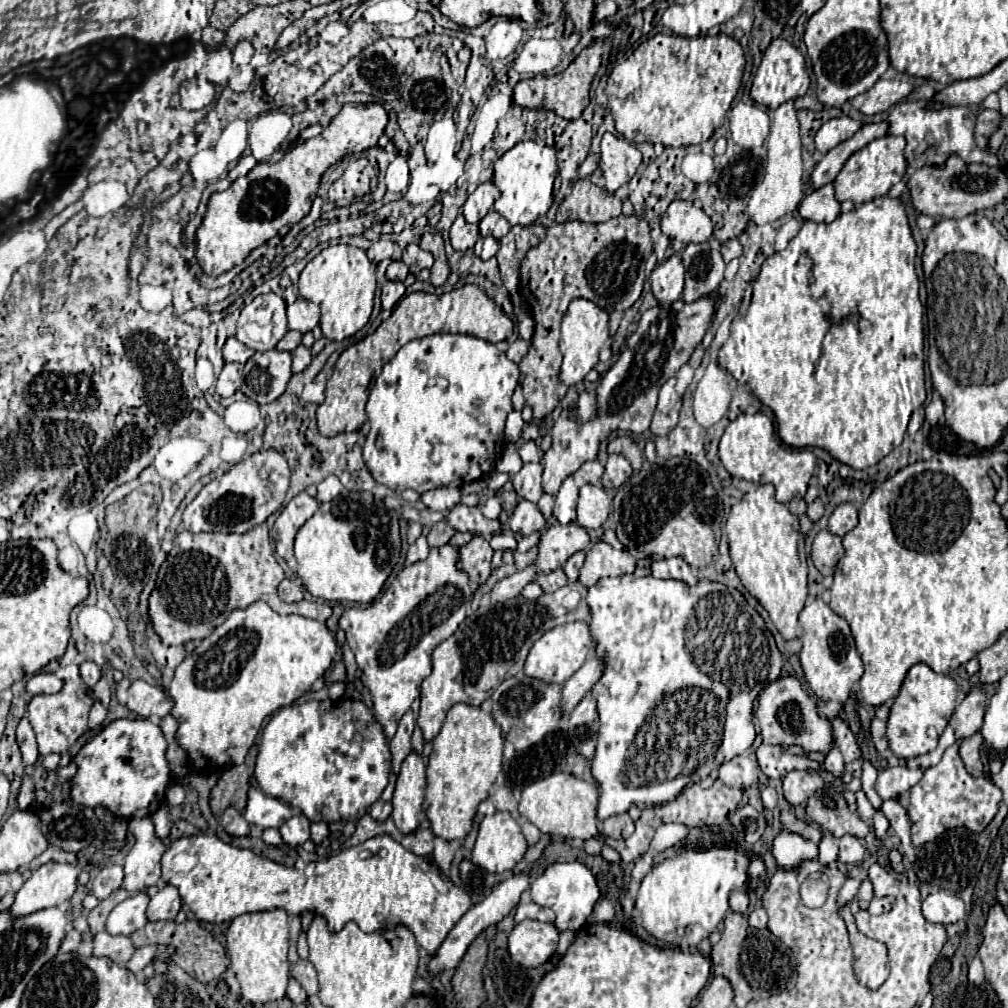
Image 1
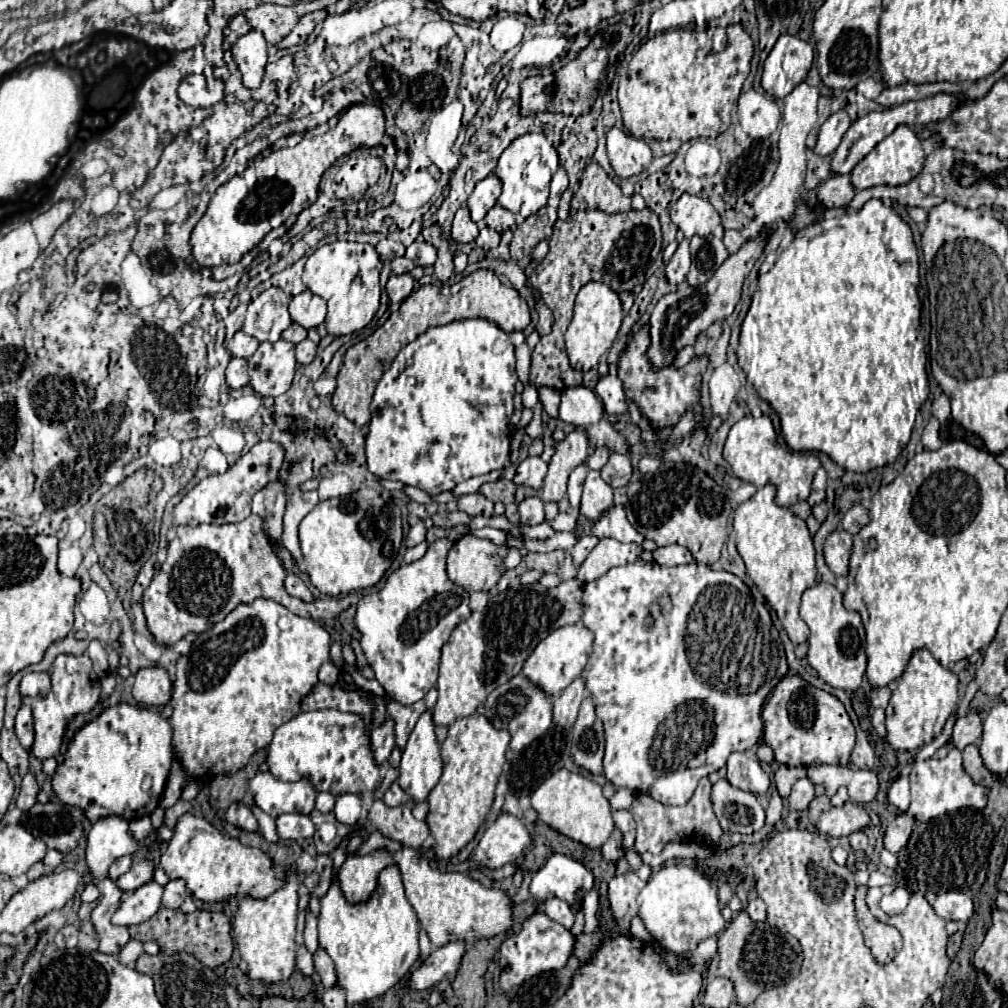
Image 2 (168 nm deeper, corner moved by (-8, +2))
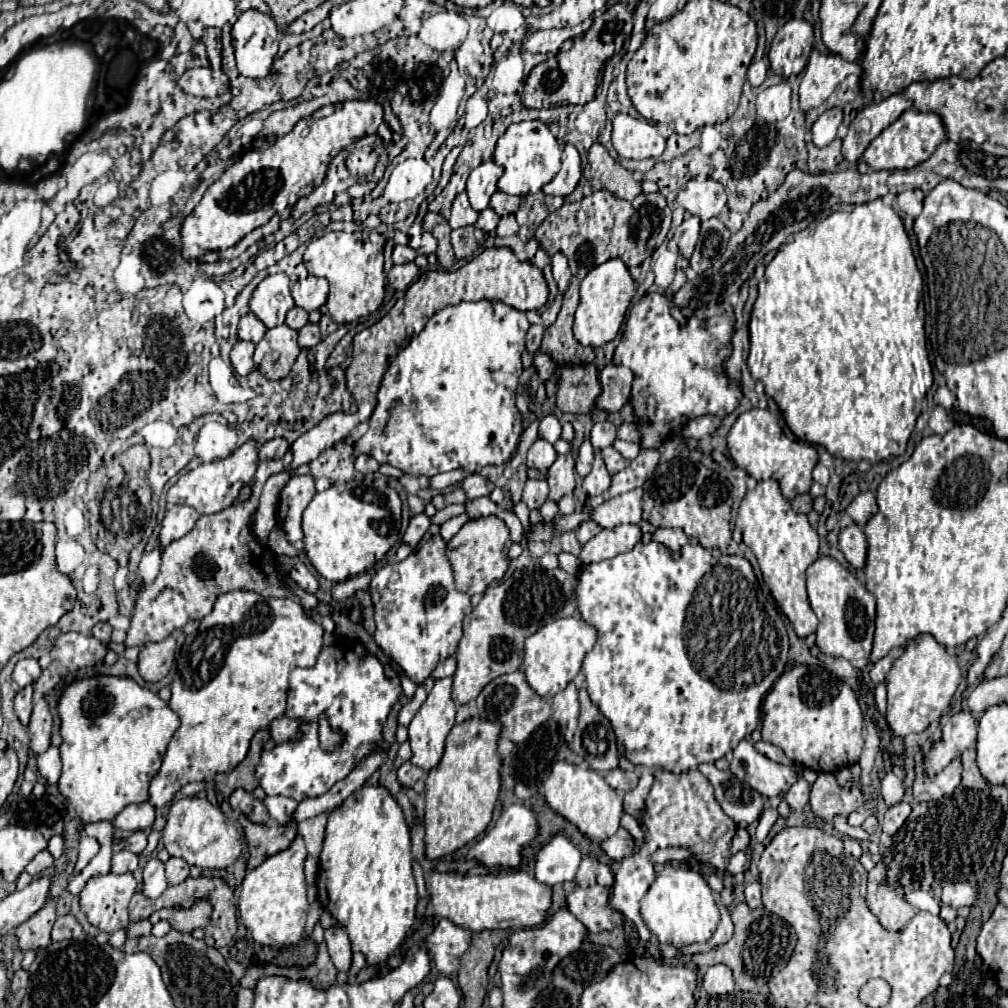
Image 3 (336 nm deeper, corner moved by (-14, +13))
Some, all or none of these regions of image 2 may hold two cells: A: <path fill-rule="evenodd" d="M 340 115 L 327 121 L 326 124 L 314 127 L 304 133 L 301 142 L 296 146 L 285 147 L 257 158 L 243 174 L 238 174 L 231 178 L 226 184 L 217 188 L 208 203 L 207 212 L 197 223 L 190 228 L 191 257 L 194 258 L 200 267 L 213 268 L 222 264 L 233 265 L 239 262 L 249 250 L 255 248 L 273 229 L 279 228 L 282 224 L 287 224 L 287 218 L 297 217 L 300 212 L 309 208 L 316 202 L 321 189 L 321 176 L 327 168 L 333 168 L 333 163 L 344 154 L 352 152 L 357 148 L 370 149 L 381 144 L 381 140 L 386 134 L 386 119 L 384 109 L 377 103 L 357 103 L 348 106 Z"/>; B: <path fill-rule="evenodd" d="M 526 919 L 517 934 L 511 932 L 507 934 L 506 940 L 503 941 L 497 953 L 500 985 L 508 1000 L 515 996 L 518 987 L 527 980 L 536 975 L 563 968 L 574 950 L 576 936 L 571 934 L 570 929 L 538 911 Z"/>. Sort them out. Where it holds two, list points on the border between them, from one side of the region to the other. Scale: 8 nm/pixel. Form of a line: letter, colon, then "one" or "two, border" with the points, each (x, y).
A: one
B: one

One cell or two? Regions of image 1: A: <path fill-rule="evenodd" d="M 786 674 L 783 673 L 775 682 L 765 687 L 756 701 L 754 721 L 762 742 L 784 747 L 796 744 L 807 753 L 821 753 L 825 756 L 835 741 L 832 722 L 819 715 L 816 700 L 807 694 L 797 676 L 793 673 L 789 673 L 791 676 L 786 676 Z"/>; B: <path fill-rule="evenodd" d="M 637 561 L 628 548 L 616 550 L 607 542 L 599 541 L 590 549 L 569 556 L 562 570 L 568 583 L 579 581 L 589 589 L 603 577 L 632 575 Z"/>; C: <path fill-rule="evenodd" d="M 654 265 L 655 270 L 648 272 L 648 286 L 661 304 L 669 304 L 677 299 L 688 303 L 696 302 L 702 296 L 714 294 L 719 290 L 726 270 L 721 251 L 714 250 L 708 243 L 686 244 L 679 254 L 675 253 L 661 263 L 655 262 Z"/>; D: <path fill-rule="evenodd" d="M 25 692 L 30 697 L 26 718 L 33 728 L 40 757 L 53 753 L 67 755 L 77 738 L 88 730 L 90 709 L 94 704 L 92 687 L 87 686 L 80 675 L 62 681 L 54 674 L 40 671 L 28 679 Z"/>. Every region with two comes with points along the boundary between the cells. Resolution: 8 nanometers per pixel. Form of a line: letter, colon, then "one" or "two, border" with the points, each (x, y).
A: one
B: two, border (586, 551), (582, 565), (578, 570), (578, 580)
C: two, border (679, 254), (684, 269), (682, 298)
D: two, border (62, 681), (60, 688), (54, 693), (38, 694), (30, 697)

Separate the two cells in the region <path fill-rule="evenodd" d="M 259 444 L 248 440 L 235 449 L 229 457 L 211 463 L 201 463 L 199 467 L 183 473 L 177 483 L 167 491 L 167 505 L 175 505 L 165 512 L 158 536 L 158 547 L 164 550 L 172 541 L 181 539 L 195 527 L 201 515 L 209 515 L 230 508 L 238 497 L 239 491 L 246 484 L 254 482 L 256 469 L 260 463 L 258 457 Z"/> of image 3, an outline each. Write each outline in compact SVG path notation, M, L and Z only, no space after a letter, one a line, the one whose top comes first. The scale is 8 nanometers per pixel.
M248 440L235 449L229 457L211 463L201 463L199 467L183 473L177 483L167 491L167 505L190 505L199 515L209 515L230 508L238 497L239 491L246 484L254 482L256 469L260 463L259 444Z
M175 505L165 512L158 536L158 547L164 550L172 541L181 539L195 527L199 513L190 505Z

